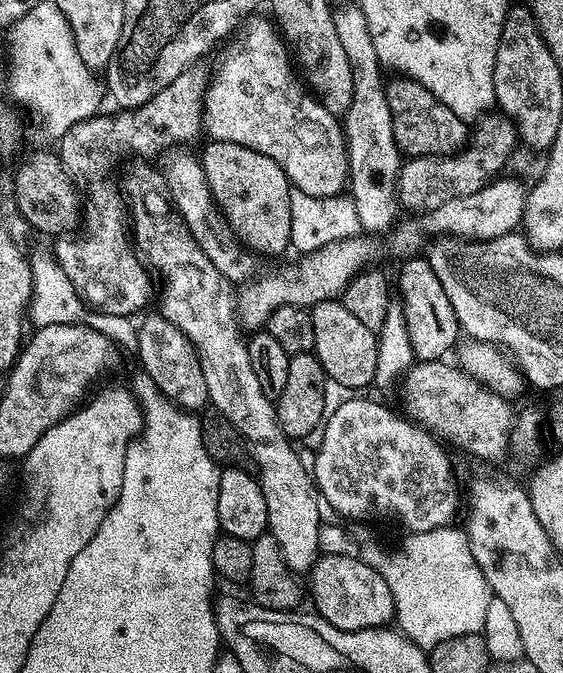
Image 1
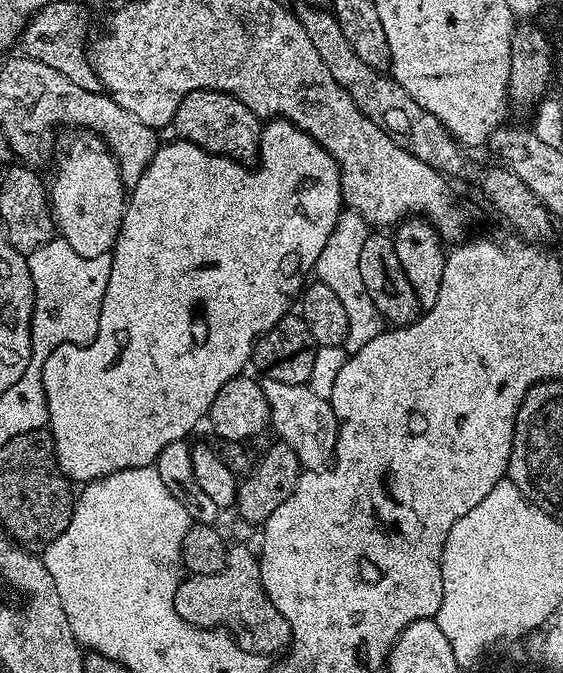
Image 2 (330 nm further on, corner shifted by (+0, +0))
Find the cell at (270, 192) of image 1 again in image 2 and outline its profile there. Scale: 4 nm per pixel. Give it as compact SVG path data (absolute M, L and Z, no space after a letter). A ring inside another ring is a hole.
M194 90L178 102L171 127L176 128L175 135L189 140L194 146L212 152L215 156L227 156L237 162L252 162L257 159L260 150L261 117L256 116L238 98L225 92L214 90Z

